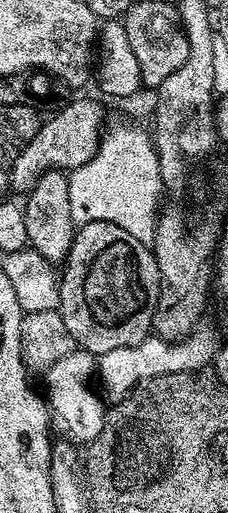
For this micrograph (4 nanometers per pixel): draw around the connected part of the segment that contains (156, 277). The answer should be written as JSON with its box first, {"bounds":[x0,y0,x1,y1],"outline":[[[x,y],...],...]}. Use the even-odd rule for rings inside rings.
{"bounds":[58,221,160,357],"outline":[[[90,221],[83,224],[73,234],[68,258],[62,264],[58,282],[58,310],[62,321],[66,321],[66,329],[70,329],[70,337],[76,342],[77,348],[87,351],[93,357],[99,357],[110,353],[112,349],[129,347],[149,338],[160,296],[160,270],[151,246],[138,241],[138,237],[130,237],[130,233],[118,229],[118,225],[110,221]]]}

